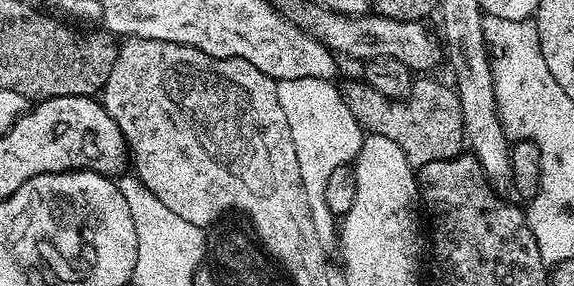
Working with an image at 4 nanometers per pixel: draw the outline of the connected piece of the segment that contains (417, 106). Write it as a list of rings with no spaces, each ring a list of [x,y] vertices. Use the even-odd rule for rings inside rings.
[[[422,76],[413,83],[404,98],[395,100],[386,98],[365,80],[358,80],[344,86],[344,97],[359,127],[366,134],[379,134],[388,136],[388,140],[396,140],[415,168],[432,164],[432,160],[457,158],[463,153],[462,109],[458,91],[453,85],[445,86],[442,82],[433,82],[430,76]]]

